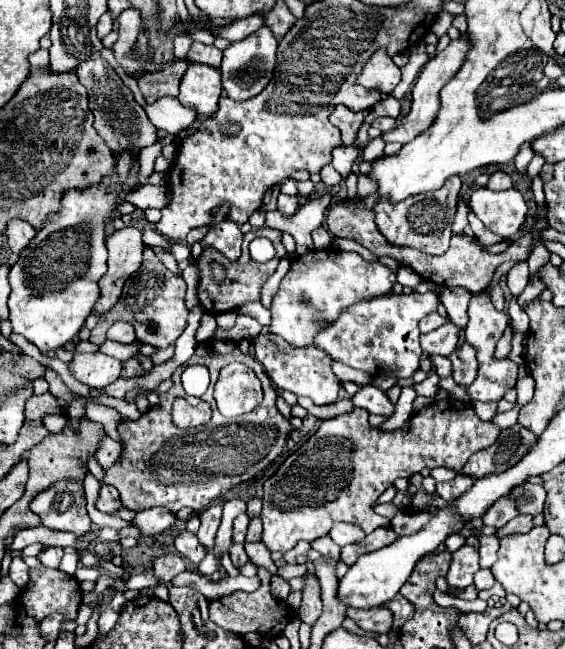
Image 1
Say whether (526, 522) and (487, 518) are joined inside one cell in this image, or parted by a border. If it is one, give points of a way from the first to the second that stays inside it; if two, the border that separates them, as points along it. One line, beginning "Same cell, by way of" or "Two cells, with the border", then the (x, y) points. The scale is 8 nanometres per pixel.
Two cells, with the border (496, 530), (505, 527), (508, 521), (511, 521), (515, 516), (518, 516), (519, 514)

